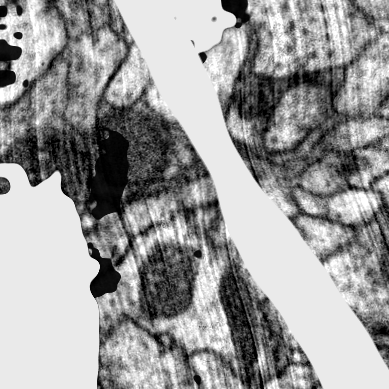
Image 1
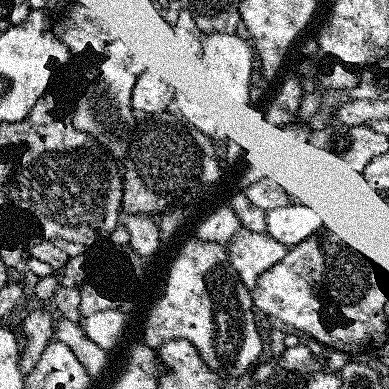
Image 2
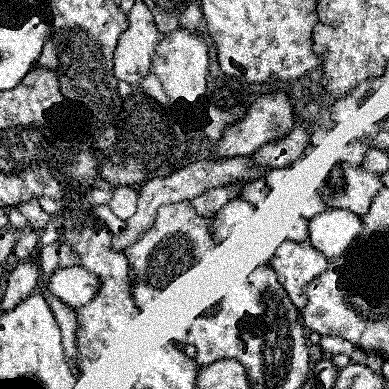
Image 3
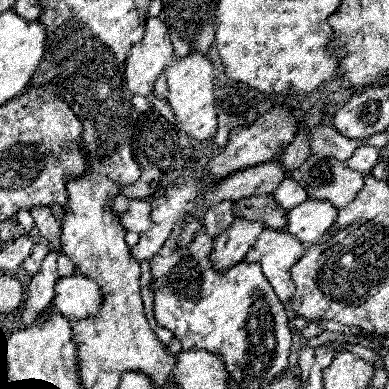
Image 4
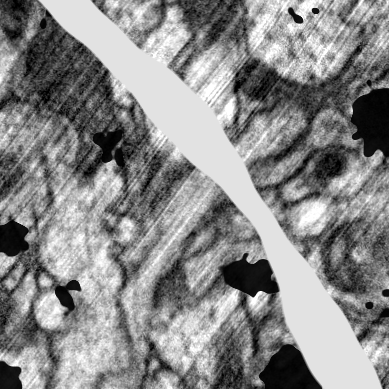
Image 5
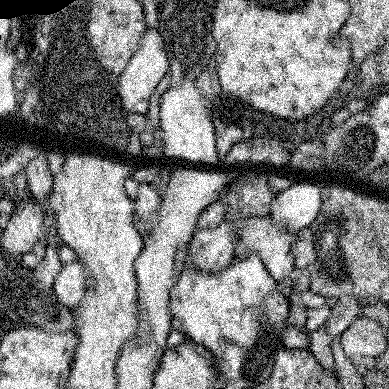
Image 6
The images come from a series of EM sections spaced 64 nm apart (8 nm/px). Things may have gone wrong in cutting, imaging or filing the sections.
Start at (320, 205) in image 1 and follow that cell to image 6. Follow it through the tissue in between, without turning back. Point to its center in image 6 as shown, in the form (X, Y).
(248, 196)

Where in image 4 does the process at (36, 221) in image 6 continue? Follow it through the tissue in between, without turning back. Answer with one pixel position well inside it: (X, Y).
(13, 254)

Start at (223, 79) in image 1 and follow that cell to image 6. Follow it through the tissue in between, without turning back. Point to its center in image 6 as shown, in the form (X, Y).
(190, 140)

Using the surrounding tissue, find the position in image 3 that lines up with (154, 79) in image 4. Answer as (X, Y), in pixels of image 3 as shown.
(140, 66)

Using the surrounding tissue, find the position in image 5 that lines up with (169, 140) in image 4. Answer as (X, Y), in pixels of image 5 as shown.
(150, 154)

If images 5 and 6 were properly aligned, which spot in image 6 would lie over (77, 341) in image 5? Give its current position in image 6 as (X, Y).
(98, 315)

